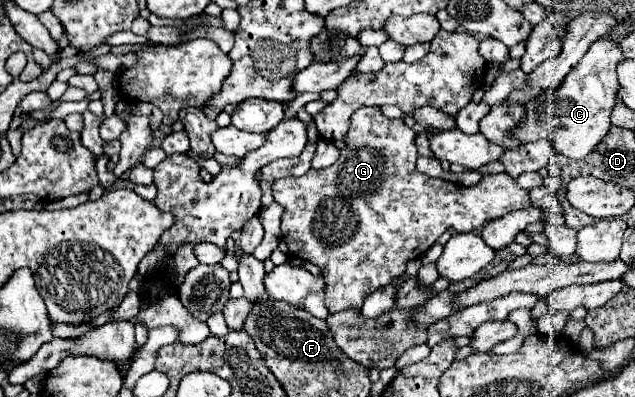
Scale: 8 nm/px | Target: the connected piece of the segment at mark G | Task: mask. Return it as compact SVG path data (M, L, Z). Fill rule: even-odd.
M365 106L365 108L359 108L353 116L351 116L351 122L349 122L349 132L347 132L347 146L339 150L339 158L335 164L331 164L329 168L325 170L309 170L305 176L301 178L285 178L285 180L277 180L277 184L273 184L273 198L275 202L279 202L283 206L283 216L281 216L281 232L283 232L283 240L289 248L289 252L297 258L303 258L307 262L313 262L317 266L321 266L323 270L323 276L325 276L325 284L327 284L327 294L325 294L325 304L329 308L331 314L335 312L341 312L341 310L347 310L347 308L353 308L353 310L361 310L363 306L363 300L373 294L375 290L379 290L381 286L387 286L395 276L403 274L405 270L405 264L409 260L415 260L415 258L421 258L435 242L437 238L449 230L449 232L473 232L475 228L481 228L483 224L487 224L489 220L493 218L499 218L511 210L519 210L519 208L529 208L531 206L531 200L529 200L529 190L525 188L519 188L515 178L509 176L509 174L485 174L481 178L479 184L475 186L459 186L459 184L453 184L453 182L445 182L445 180L437 180L437 178L429 178L425 174L421 174L417 168L415 168L415 160L417 160L419 152L417 152L417 146L415 146L415 130L409 128L405 124L403 118L399 120L391 120L387 116L383 116L383 112L377 108L377 106Z

